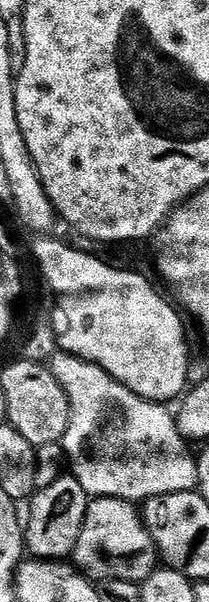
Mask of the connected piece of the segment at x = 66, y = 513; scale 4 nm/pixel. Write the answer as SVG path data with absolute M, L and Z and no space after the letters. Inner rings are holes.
M70 473L54 481L50 489L37 491L27 504L28 515L26 511L26 522L23 524L24 546L27 554L31 558L45 561L67 560L78 545L78 537L82 533L89 502L89 495Z

